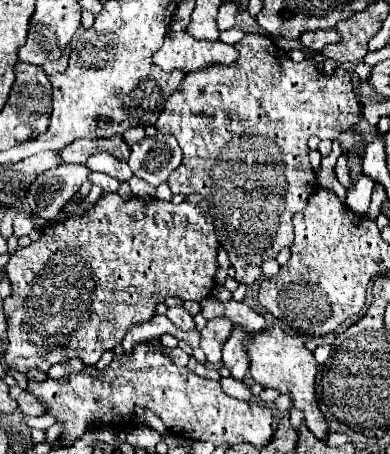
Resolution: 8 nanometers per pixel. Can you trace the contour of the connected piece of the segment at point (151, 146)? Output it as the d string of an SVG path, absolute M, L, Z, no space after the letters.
M156 133L156 137L144 137L132 145L128 165L136 177L158 187L174 169L178 169L180 161L182 151L176 139L172 139L172 135Z

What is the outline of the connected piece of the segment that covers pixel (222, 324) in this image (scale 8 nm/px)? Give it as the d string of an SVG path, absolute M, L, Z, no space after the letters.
M224 317L210 319L208 325L200 331L200 347L206 355L206 361L216 365L222 359L222 347L228 341L228 335L232 333L232 323Z

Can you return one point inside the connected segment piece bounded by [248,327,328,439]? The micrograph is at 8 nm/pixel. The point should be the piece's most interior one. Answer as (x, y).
(278, 360)

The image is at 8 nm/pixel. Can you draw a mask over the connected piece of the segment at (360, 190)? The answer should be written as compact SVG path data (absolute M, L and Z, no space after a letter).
M364 173L358 175L356 181L354 181L354 189L350 189L348 195L346 195L346 205L348 205L352 211L364 215L366 209L368 209L368 203L370 203L372 187L374 187L372 177L368 177L368 175L364 175Z

